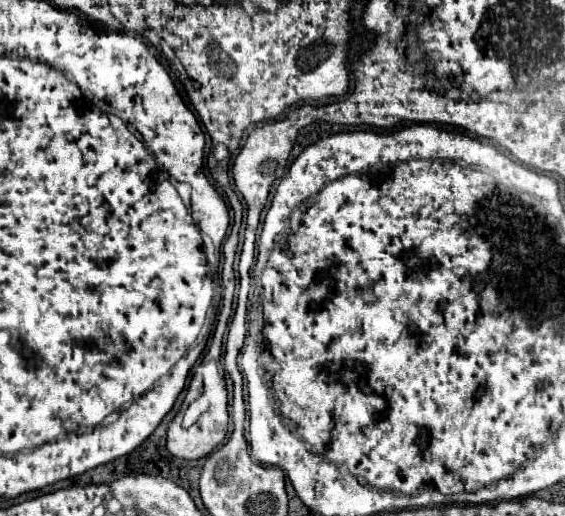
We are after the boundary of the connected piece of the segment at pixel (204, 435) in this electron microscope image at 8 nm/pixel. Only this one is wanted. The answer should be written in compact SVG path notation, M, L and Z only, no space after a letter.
M220 392L210 400L210 408L190 428L182 428L184 414L178 412L168 426L168 450L176 458L196 460L208 456L222 444L228 432L228 398Z

